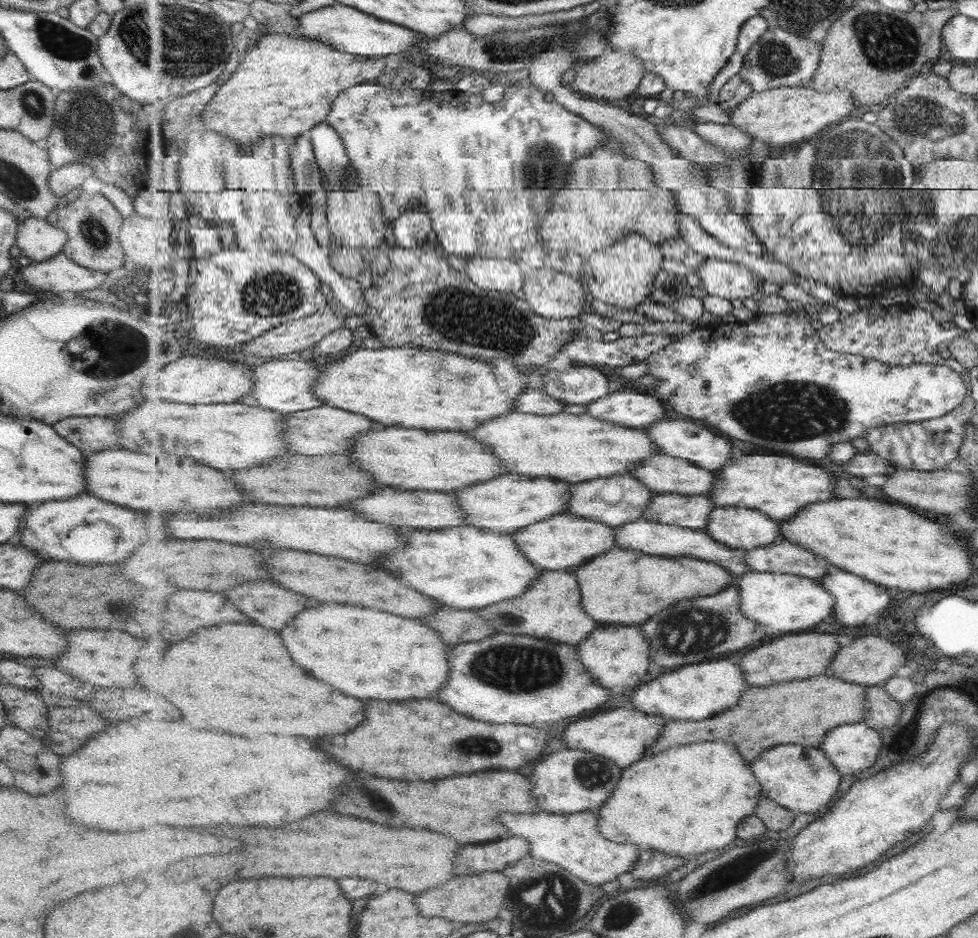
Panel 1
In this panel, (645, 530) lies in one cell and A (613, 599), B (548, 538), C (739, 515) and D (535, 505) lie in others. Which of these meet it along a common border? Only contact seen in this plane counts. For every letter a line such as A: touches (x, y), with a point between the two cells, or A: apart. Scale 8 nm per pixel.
A: touches (678, 556)
B: touches (615, 535)
C: touches (718, 540)
D: apart

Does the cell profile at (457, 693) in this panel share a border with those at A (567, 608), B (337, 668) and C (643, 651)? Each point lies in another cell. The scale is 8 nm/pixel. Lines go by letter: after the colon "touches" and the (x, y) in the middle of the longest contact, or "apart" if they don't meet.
A: touches (538, 637)
B: touches (449, 672)
C: touches (590, 672)

